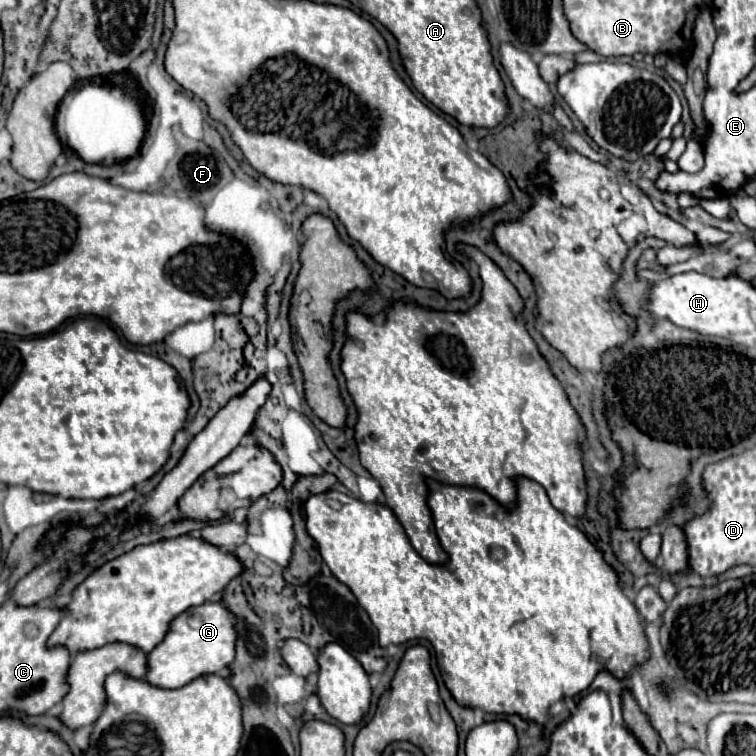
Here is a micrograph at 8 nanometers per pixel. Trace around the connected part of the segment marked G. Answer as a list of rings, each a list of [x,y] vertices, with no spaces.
[[[203,603],[187,609],[169,627],[165,639],[149,653],[147,681],[163,689],[177,689],[207,673],[219,673],[235,659],[237,645],[237,617],[221,603]]]

